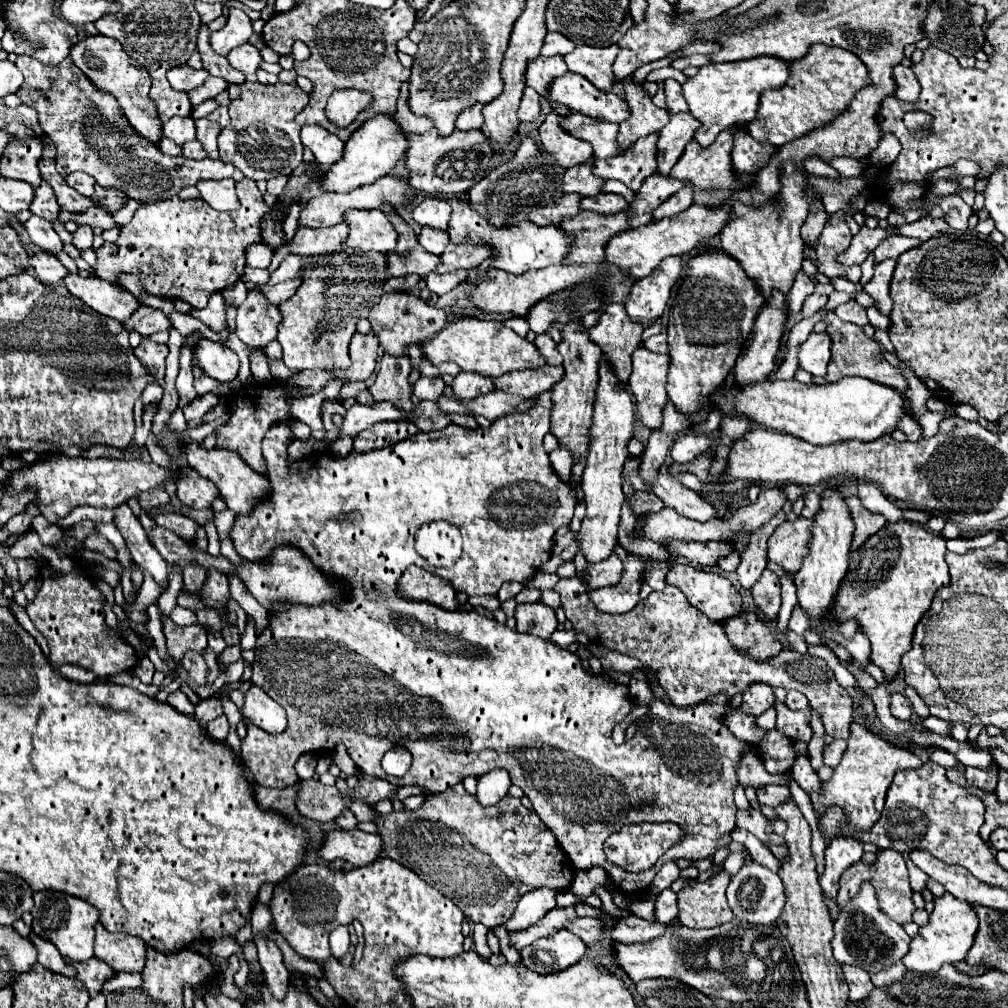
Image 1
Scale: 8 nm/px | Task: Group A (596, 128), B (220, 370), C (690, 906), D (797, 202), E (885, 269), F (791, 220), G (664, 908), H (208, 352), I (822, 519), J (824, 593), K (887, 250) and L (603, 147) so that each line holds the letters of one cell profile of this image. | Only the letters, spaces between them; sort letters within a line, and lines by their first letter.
A L
B H
C
D F
E
G
I J
K

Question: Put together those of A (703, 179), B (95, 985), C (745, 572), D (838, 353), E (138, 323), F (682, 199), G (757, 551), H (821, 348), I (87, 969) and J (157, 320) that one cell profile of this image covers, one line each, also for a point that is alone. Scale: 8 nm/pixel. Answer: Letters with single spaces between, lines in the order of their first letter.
A
B I
C G
D
E J
F
H

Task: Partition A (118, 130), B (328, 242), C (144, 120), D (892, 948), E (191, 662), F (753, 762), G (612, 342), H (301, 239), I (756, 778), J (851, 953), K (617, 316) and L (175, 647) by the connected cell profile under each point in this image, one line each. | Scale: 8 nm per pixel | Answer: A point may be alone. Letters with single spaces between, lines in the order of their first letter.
A
B H
C
D J
E
F I
G K
L

